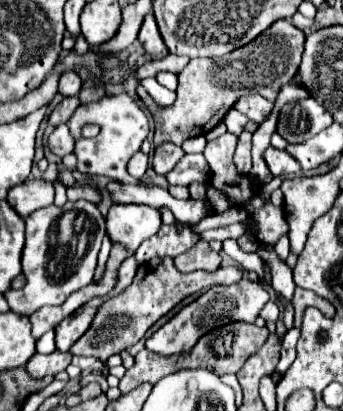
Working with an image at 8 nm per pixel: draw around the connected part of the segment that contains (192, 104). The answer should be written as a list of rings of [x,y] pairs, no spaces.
[[[278,20],[256,40],[248,42],[244,48],[236,52],[230,52],[228,56],[214,60],[210,58],[190,60],[178,76],[180,78],[176,90],[178,98],[170,108],[156,106],[156,102],[146,94],[146,90],[138,86],[136,94],[154,118],[154,144],[160,146],[164,142],[174,142],[180,146],[184,140],[192,136],[210,132],[216,124],[224,120],[226,112],[234,106],[234,102],[240,96],[256,92],[266,100],[274,102],[278,90],[284,84],[288,84],[298,72],[302,50],[304,50],[304,32],[298,30],[290,20]]]

